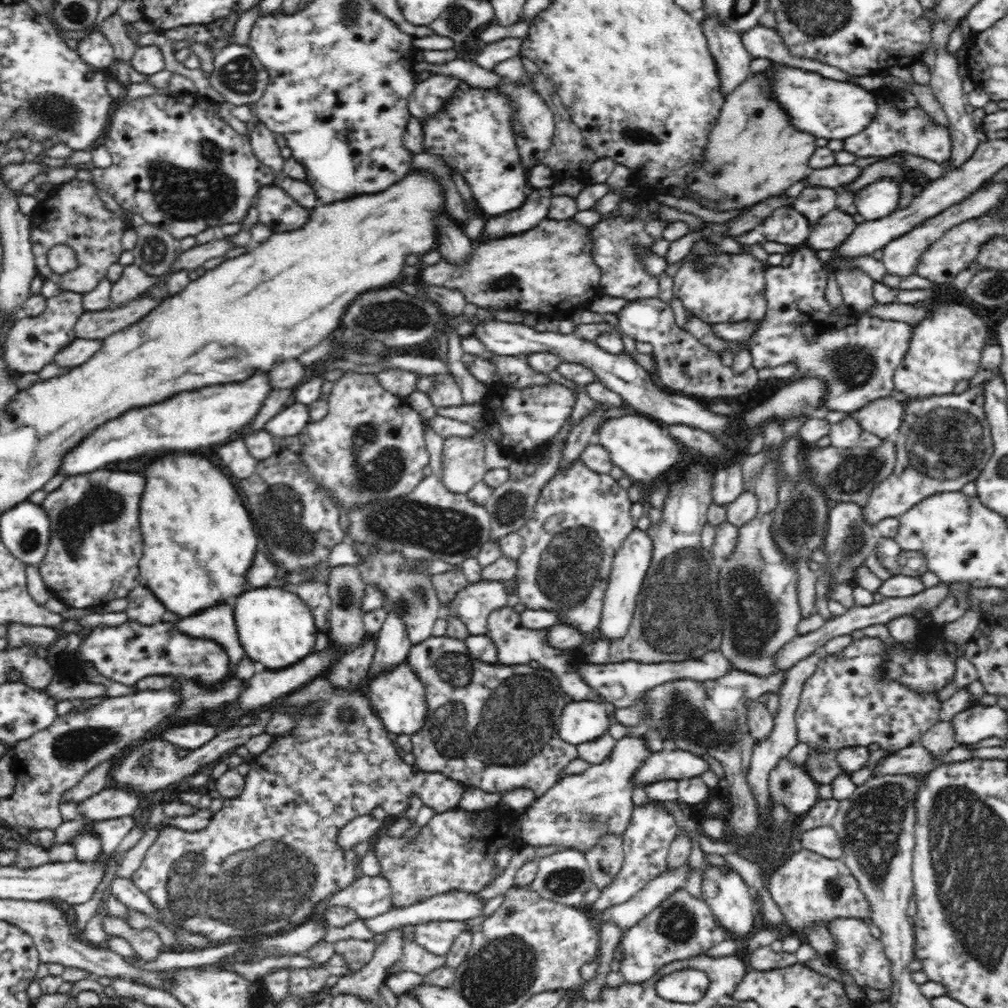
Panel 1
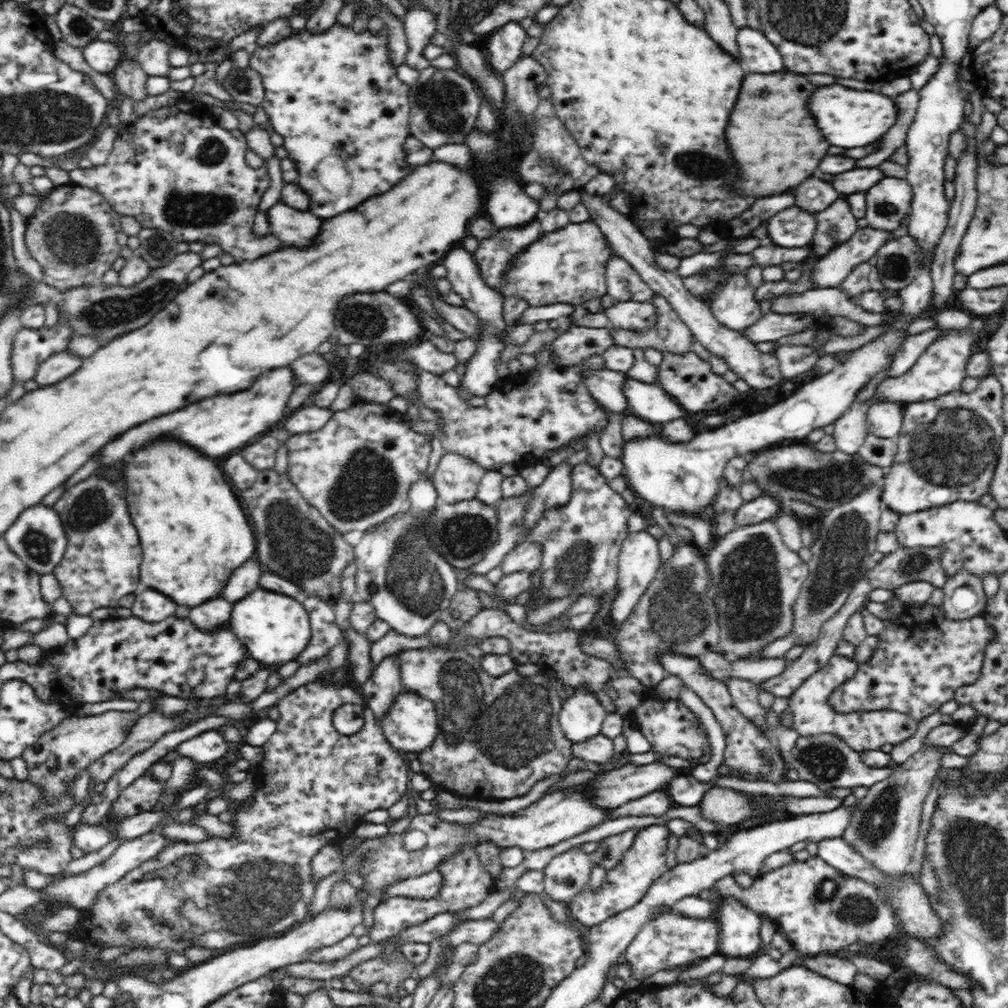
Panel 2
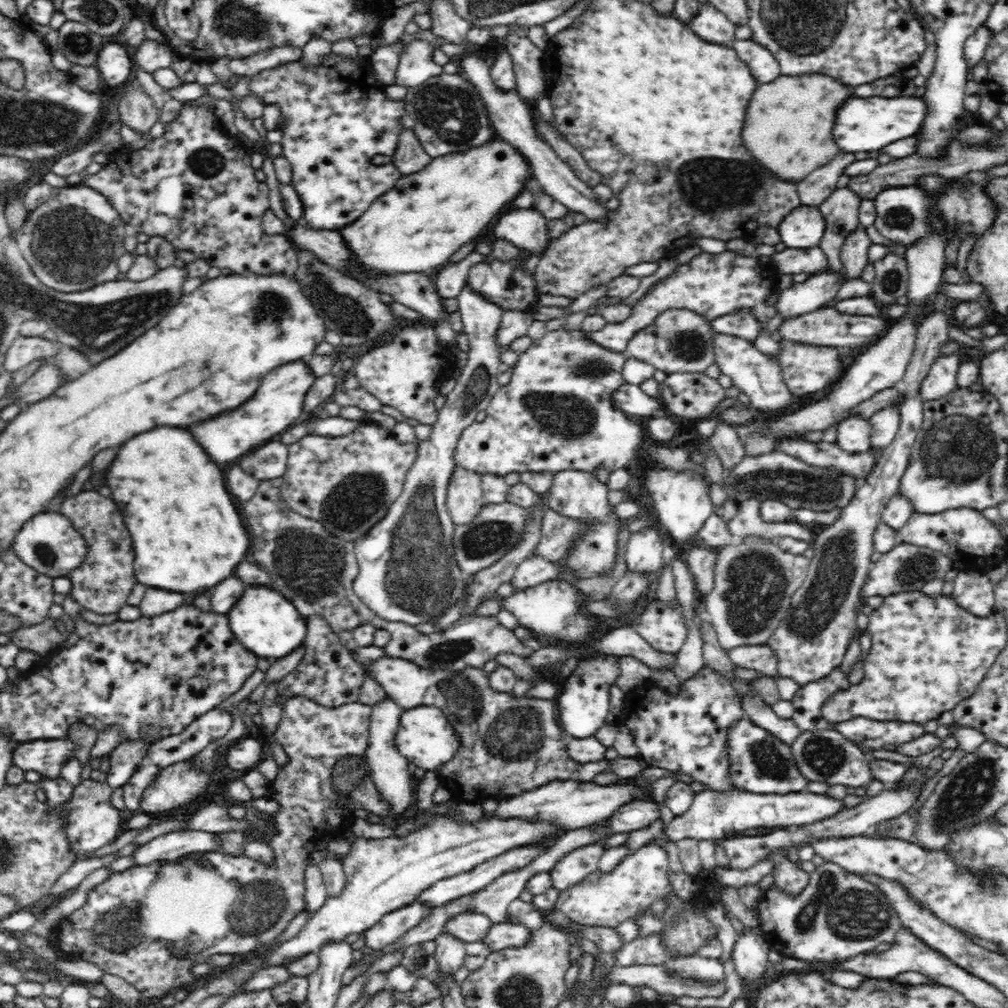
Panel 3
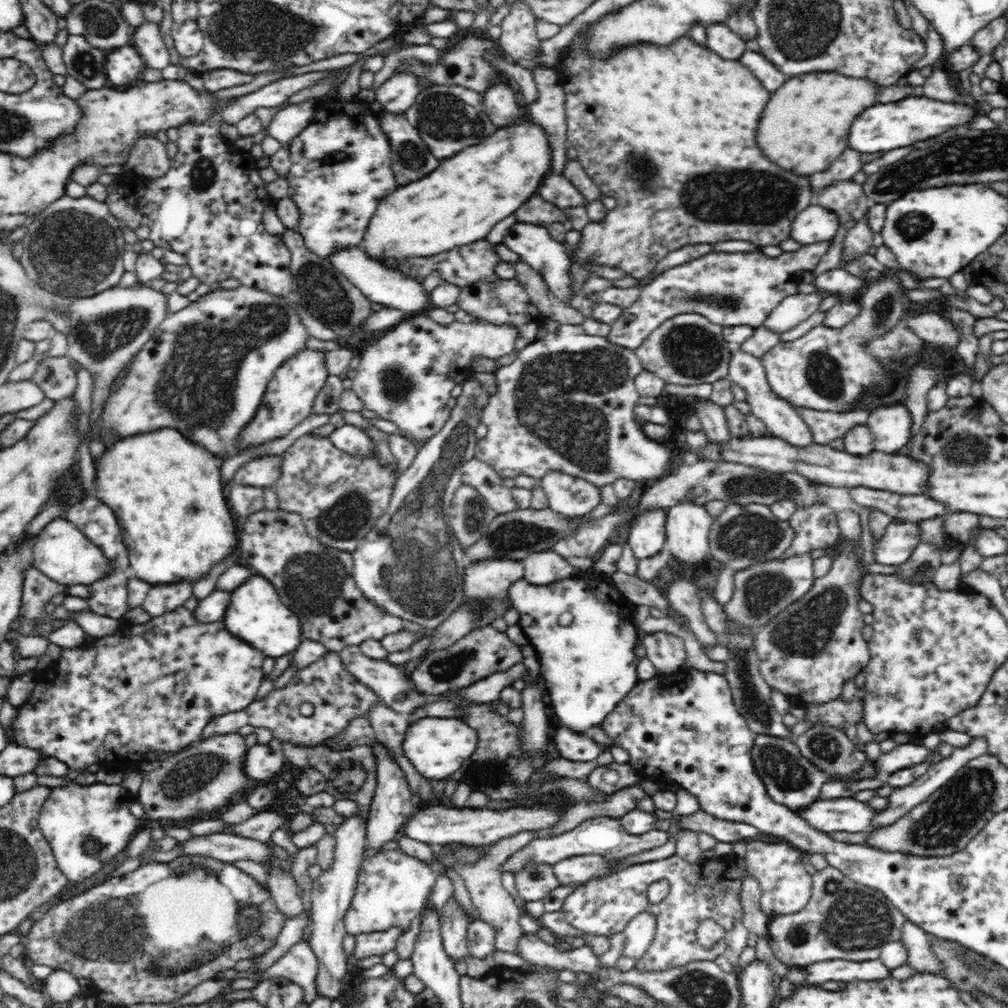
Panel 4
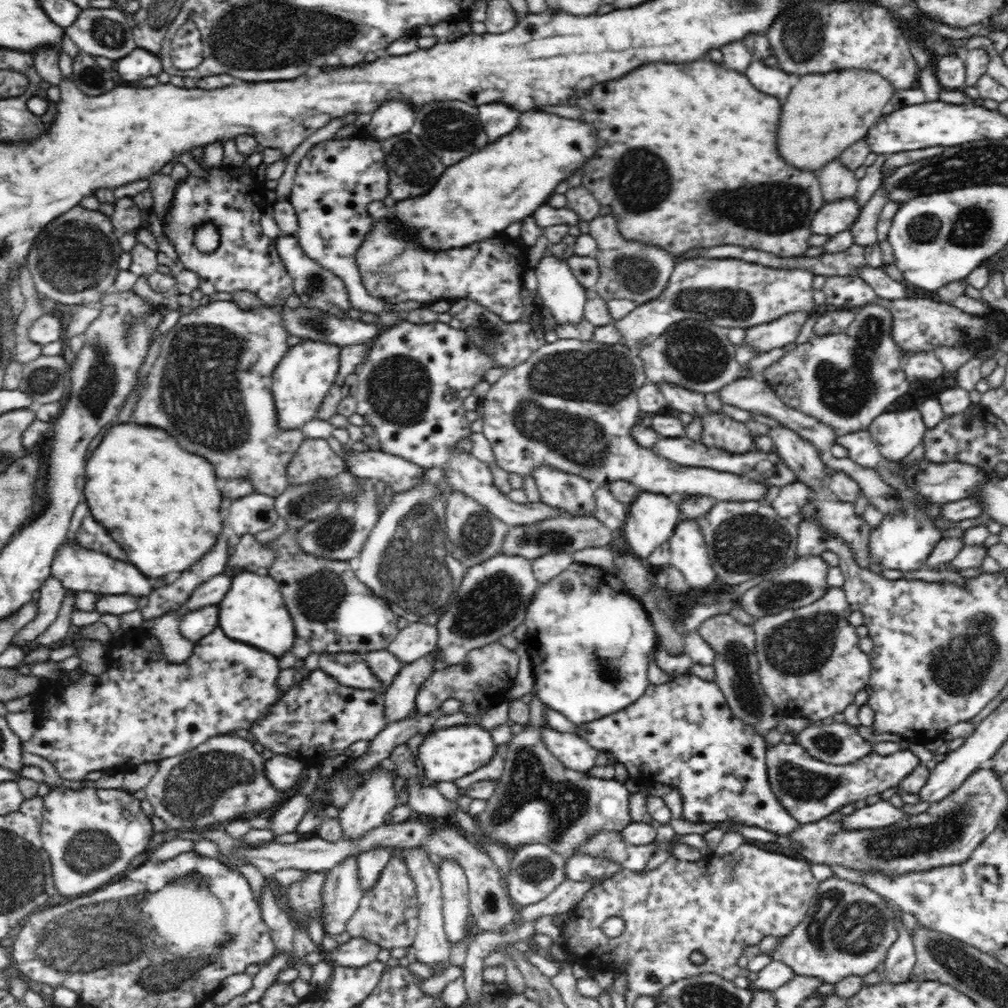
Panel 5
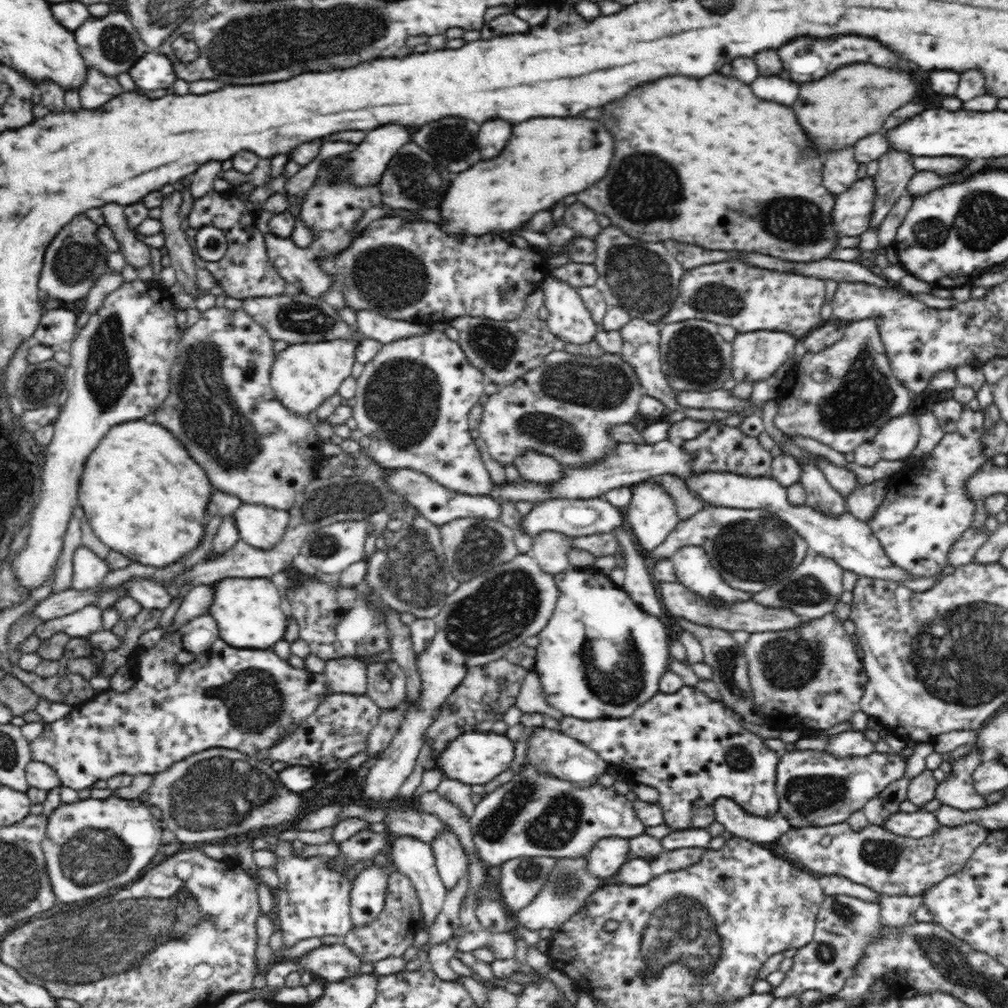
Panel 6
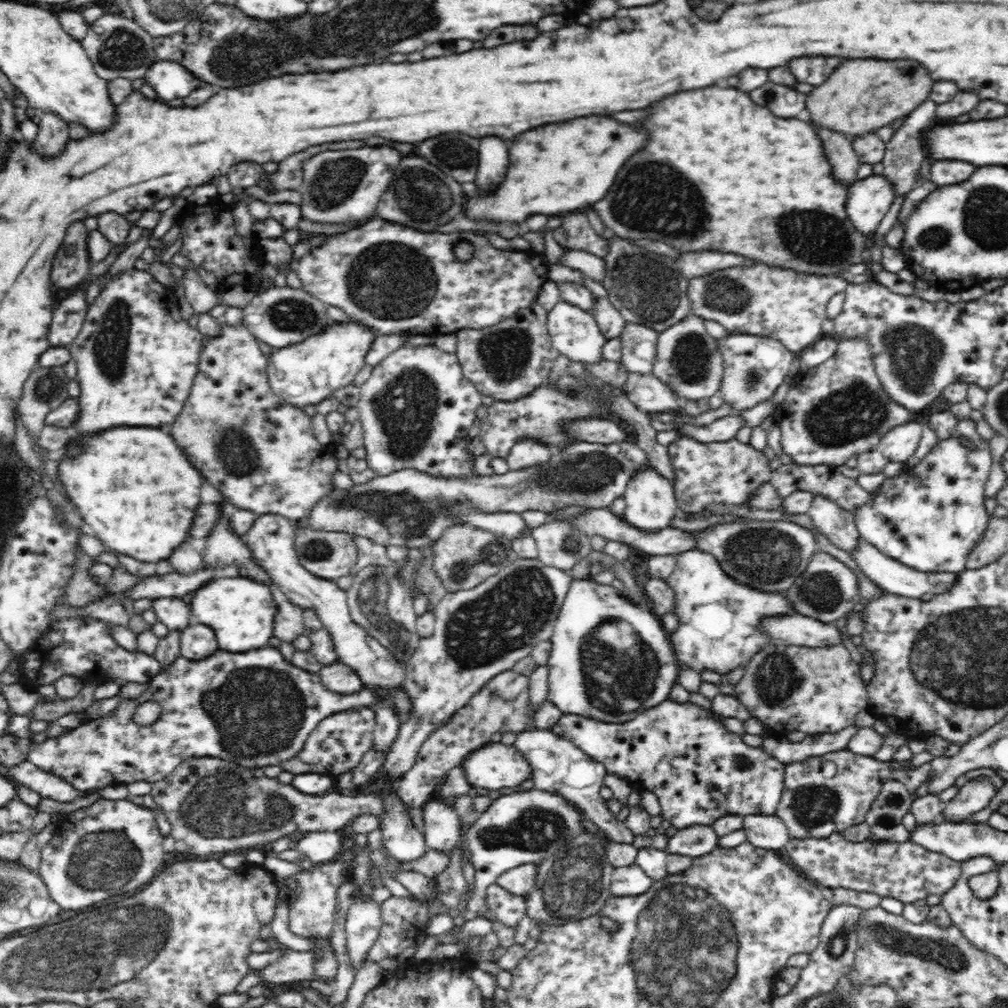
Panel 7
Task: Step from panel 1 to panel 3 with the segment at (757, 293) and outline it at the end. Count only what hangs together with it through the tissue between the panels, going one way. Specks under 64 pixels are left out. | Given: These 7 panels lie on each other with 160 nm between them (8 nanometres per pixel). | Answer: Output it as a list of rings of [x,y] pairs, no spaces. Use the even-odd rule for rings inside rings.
[[[740,309],[737,313],[720,316],[709,320],[709,323],[715,332],[750,341],[758,338],[762,326],[762,323],[748,309]]]

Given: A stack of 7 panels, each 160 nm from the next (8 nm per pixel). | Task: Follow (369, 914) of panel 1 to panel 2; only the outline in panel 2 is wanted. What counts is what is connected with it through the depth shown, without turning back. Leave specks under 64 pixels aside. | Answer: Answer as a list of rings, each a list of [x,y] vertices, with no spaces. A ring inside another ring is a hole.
[[[438,870],[426,872],[422,876],[412,876],[398,880],[394,884],[388,884],[382,892],[382,900],[386,898],[407,896],[408,898],[434,898],[438,894],[439,887],[442,886],[442,876],[439,876]]]

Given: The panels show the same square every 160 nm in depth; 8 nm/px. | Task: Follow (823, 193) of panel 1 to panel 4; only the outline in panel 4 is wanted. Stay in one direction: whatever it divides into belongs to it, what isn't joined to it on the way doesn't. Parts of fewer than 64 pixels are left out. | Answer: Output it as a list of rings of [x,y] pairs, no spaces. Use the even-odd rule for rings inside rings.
[[[846,148],[842,152],[842,156],[838,160],[832,162],[832,166],[828,166],[826,172],[820,172],[810,176],[810,189],[812,193],[818,194],[822,187],[828,186],[837,180],[850,180],[858,170],[863,169],[862,160],[860,154],[856,150],[850,150]]]

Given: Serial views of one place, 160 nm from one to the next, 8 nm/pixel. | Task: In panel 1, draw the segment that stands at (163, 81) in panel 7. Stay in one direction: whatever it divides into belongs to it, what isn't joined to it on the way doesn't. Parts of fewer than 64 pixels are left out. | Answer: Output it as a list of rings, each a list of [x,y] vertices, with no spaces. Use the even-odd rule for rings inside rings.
[[[96,28],[78,42],[77,49],[82,61],[97,69],[106,69],[115,61],[112,44]]]

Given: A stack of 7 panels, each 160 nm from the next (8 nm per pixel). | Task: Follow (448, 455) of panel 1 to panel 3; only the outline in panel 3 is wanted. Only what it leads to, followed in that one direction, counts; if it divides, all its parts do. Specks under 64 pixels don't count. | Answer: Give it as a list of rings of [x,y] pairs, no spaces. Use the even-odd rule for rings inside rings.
[[[456,466],[450,479],[446,500],[451,522],[455,526],[472,523],[482,508],[487,506],[483,497],[481,474]]]

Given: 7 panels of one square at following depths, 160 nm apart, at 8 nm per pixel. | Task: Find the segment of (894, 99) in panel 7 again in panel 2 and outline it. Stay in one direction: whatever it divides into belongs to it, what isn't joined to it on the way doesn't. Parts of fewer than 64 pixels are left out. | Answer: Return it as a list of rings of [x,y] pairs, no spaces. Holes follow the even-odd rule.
[[[782,72],[773,74],[748,73],[742,78],[742,88],[738,92],[738,102],[730,116],[730,124],[726,128],[726,138],[730,144],[730,152],[740,164],[742,180],[736,188],[746,196],[768,196],[774,192],[784,192],[786,188],[798,186],[818,168],[820,160],[828,154],[828,142],[822,138],[822,132],[814,126],[814,118],[806,114],[806,94],[814,90],[814,84],[804,80],[796,73]]]

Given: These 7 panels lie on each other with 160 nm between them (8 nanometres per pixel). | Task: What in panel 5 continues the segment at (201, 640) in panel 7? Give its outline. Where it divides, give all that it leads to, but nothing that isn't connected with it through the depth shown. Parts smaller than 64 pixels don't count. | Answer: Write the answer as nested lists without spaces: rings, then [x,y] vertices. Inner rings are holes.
[[[206,606],[183,617],[180,633],[194,644],[204,635],[214,632],[218,625],[218,606]]]

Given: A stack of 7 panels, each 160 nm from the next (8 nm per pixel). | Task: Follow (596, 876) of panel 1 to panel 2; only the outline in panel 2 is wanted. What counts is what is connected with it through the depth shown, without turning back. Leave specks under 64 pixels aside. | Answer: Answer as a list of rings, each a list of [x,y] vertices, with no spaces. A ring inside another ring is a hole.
[[[627,829],[620,834],[599,840],[598,842],[601,842],[601,845],[589,854],[593,864],[602,865],[606,870],[614,868],[624,853],[632,846],[636,834],[638,834],[638,829]]]

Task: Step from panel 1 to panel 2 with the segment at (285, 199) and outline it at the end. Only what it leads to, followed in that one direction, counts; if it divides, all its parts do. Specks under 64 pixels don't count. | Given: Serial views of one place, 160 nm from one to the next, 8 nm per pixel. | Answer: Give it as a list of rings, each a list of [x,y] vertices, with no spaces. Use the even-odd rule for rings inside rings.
[[[282,201],[267,210],[271,235],[276,235],[285,246],[310,246],[322,226],[323,219],[309,210],[296,210]]]

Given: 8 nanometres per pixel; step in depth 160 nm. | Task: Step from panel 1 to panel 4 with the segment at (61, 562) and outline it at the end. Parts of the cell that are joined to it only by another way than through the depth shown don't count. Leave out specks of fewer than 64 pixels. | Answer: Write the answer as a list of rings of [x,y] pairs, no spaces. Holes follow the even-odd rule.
[[[85,496],[83,500],[70,507],[66,516],[86,538],[102,550],[104,558],[108,561],[108,574],[100,576],[95,582],[87,584],[88,591],[90,591],[90,598],[86,598],[89,611],[112,619],[125,617],[131,610],[127,599],[127,582],[132,577],[132,573],[129,566],[128,552],[122,544],[122,530],[120,530],[120,524],[118,524],[114,512],[106,504],[102,504],[100,500],[86,498]]]

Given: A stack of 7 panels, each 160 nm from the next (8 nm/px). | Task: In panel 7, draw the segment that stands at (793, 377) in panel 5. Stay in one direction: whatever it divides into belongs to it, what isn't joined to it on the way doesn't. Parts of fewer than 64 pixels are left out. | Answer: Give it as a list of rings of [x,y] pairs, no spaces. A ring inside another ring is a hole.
[[[864,334],[838,340],[834,356],[830,356],[816,368],[803,369],[798,373],[792,382],[793,389],[779,407],[783,414],[779,423],[782,450],[800,466],[824,464],[836,468],[844,465],[852,456],[860,456],[876,449],[887,431],[913,421],[908,409],[894,402],[885,392],[880,380],[873,363],[872,350],[869,349],[869,342],[865,341]]]

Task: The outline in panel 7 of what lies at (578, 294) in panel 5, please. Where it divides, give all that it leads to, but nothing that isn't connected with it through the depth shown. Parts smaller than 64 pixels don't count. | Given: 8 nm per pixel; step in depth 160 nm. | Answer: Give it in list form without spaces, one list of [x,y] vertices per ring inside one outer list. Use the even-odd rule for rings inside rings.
[[[562,299],[552,310],[548,311],[546,324],[554,348],[567,356],[569,360],[582,362],[583,365],[594,364],[594,362],[602,360],[602,346],[604,346],[606,338],[593,315],[586,310],[582,310],[578,306],[574,306],[573,303]]]

